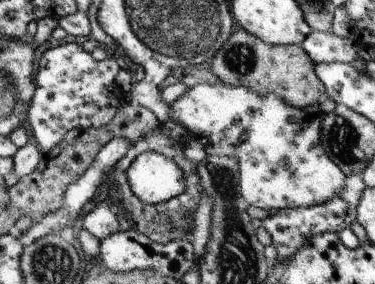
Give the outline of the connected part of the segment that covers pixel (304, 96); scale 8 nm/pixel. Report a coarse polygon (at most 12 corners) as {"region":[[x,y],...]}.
{"region":[[234,27],[211,58],[222,84],[293,107],[325,95],[300,45]]}

